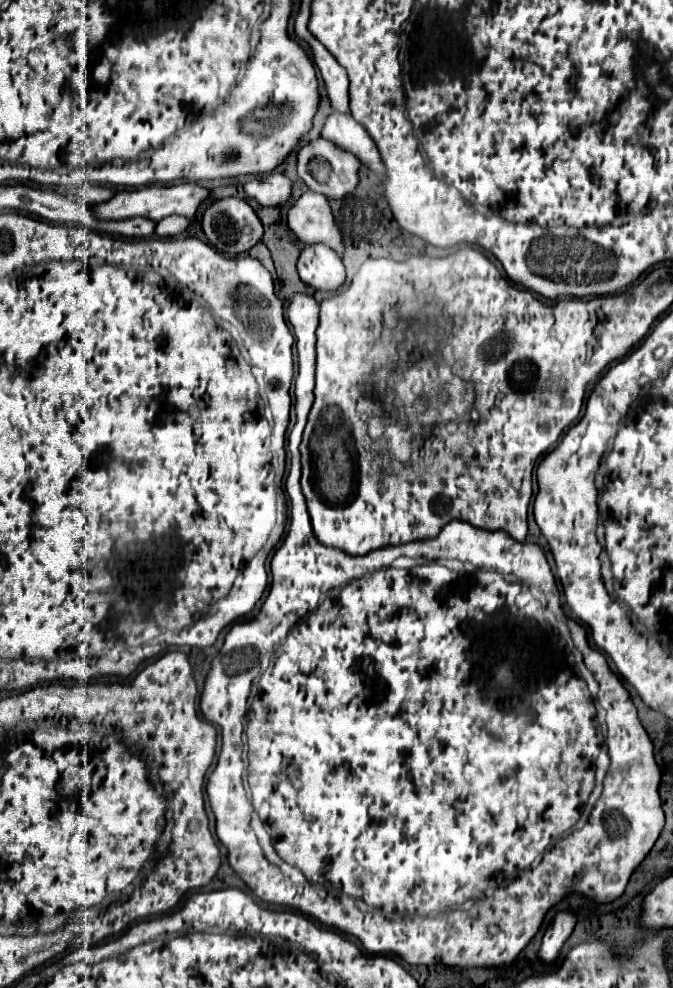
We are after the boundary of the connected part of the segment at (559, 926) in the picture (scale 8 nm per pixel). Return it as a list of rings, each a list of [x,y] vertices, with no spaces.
[[[558,912],[554,922],[548,926],[544,938],[542,938],[542,946],[538,950],[538,958],[544,964],[554,964],[558,960],[558,954],[564,946],[564,942],[568,940],[568,936],[572,934],[576,924],[576,918],[572,912]]]

